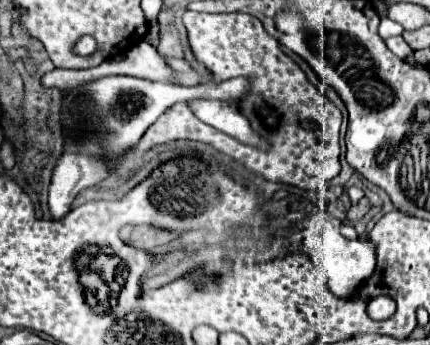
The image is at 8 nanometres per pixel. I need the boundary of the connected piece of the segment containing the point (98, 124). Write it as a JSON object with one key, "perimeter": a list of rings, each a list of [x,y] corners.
{"perimeter":[[[105,76],[93,82],[87,82],[75,90],[89,96],[95,114],[95,136],[85,144],[65,144],[65,152],[55,166],[53,182],[49,188],[49,212],[51,220],[61,220],[69,210],[71,202],[79,190],[87,186],[95,186],[107,178],[107,164],[103,158],[113,158],[123,150],[129,150],[137,144],[143,132],[175,102],[185,102],[189,98],[219,98],[235,102],[237,98],[245,96],[249,90],[251,80],[245,76],[237,76],[225,82],[207,82],[199,86],[171,86],[163,82],[151,82],[133,76]]]}

